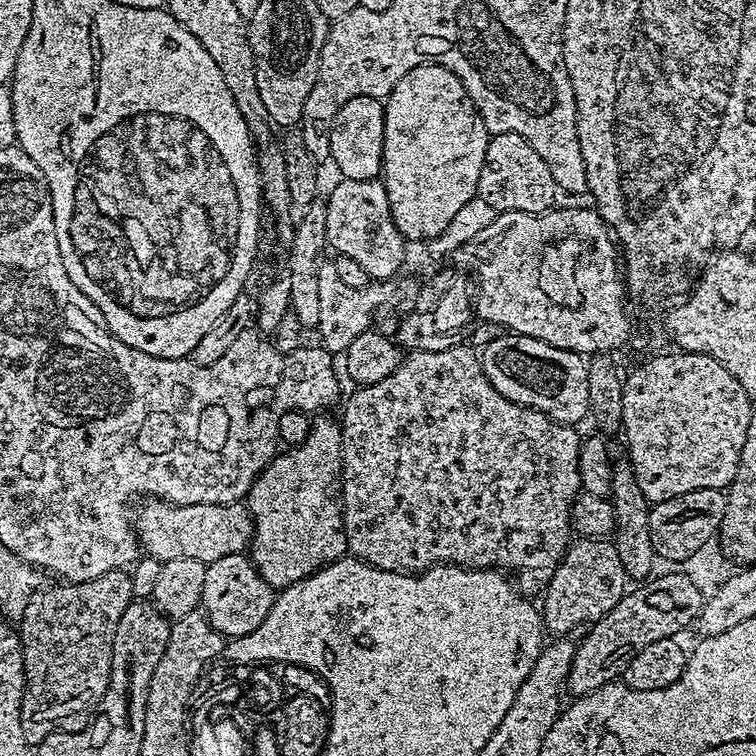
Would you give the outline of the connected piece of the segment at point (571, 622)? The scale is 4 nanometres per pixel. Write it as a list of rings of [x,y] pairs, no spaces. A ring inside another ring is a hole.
[[[576,538],[569,543],[568,553],[542,593],[544,627],[553,637],[564,638],[575,628],[583,629],[604,617],[624,596],[630,581],[622,570],[618,550],[611,539],[589,540]]]

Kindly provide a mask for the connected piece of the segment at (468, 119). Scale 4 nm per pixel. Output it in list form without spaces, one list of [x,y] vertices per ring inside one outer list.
[[[419,64],[384,100],[380,167],[390,214],[405,241],[427,242],[474,198],[490,134],[462,82],[437,64]]]

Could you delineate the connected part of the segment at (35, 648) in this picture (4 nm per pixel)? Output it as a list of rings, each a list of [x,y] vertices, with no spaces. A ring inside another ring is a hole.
[[[124,570],[102,574],[102,578],[94,578],[90,582],[64,582],[59,586],[61,588],[44,586],[35,592],[18,621],[26,674],[22,698],[22,730],[26,733],[26,742],[33,746],[41,744],[55,732],[77,732],[87,726],[90,716],[84,711],[99,702],[110,686],[112,643],[114,632],[118,630],[118,618],[126,614],[126,606],[130,606],[134,599],[131,575]]]

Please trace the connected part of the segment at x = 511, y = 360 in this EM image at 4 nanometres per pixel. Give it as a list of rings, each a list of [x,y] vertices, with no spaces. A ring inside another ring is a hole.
[[[496,334],[492,341],[485,346],[484,352],[479,353],[480,365],[494,390],[502,394],[502,398],[510,398],[510,402],[518,402],[527,408],[546,414],[559,424],[579,425],[579,420],[589,415],[588,399],[588,365],[585,357],[579,352],[562,350],[558,346],[550,346],[538,338],[526,338],[515,334]]]

